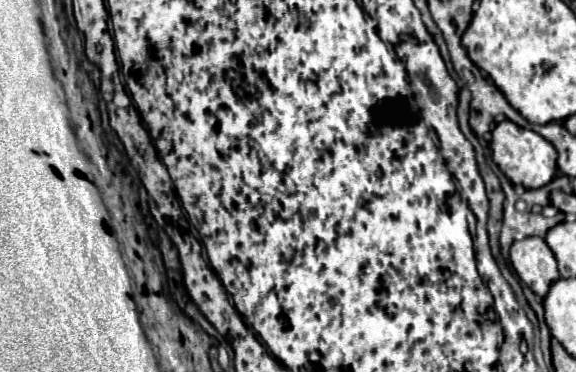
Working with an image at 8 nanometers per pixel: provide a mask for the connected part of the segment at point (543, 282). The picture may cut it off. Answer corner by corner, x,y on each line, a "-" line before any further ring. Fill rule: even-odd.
526,237
514,241
510,247
510,263
524,285
528,285
538,297
548,293
552,281
560,277
554,253
542,237

